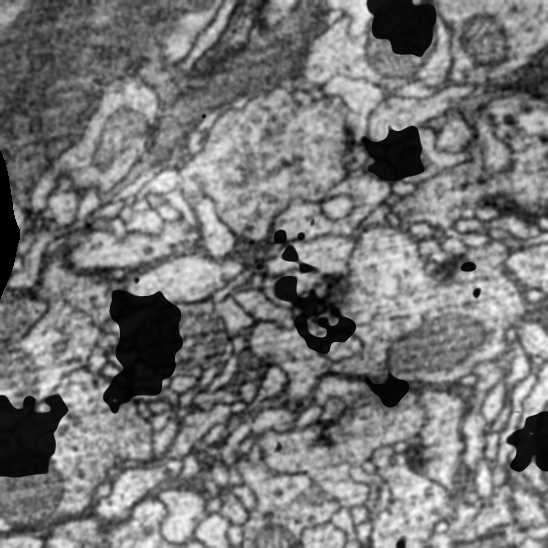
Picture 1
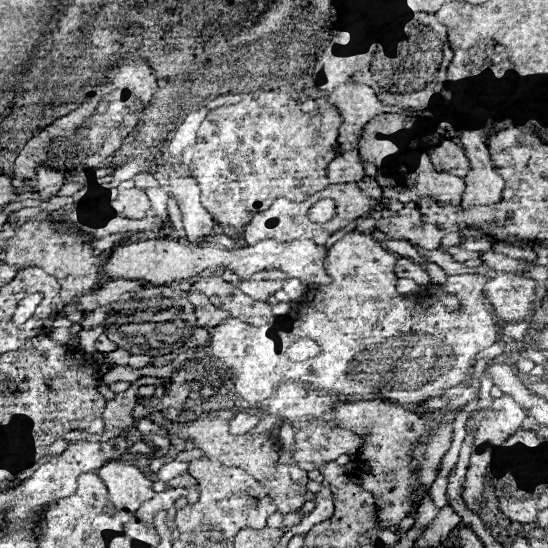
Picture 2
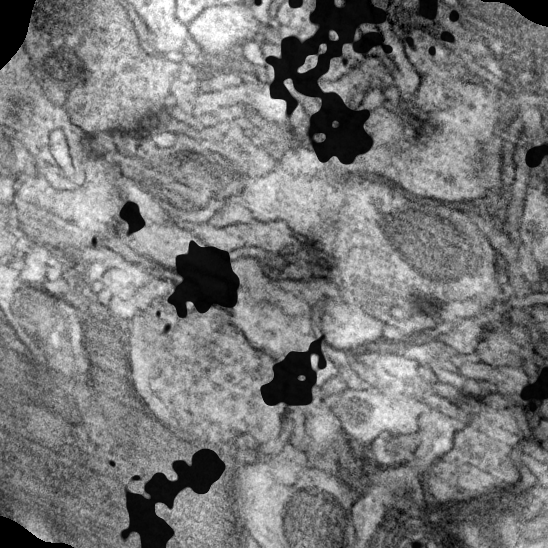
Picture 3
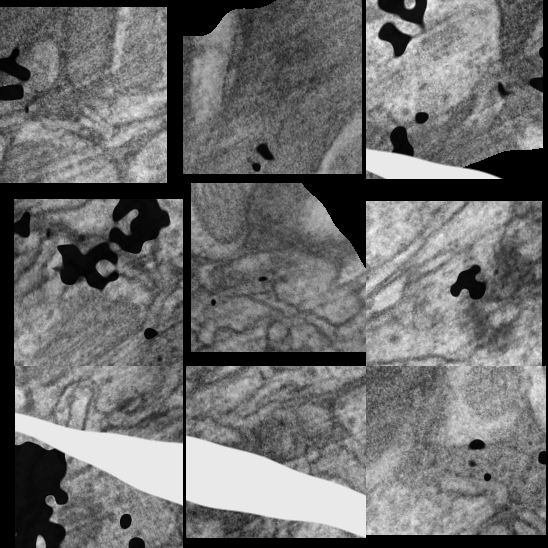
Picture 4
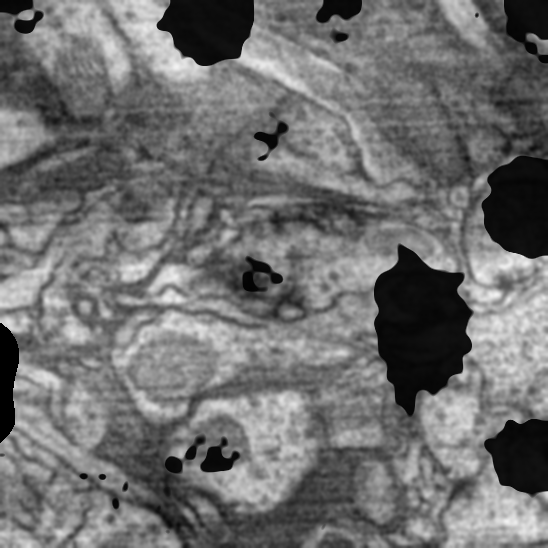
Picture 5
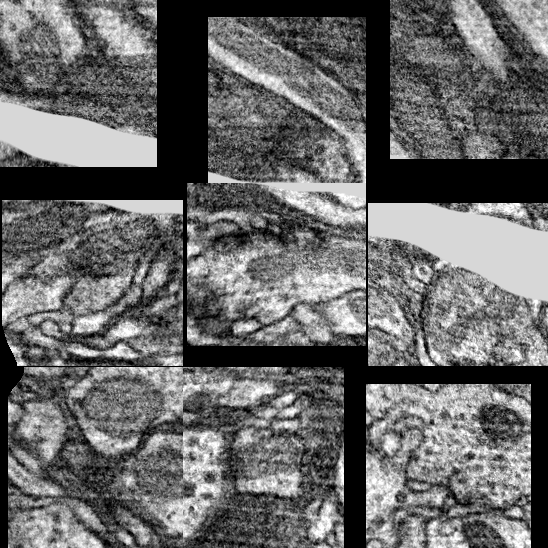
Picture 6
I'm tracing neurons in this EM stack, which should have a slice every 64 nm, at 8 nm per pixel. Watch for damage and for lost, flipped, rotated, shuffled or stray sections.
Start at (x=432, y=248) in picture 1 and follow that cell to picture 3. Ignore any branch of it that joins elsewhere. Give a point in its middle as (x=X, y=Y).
(x=392, y=331)

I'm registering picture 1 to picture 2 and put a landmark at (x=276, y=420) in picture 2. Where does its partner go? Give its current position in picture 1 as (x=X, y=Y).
(x=325, y=419)

